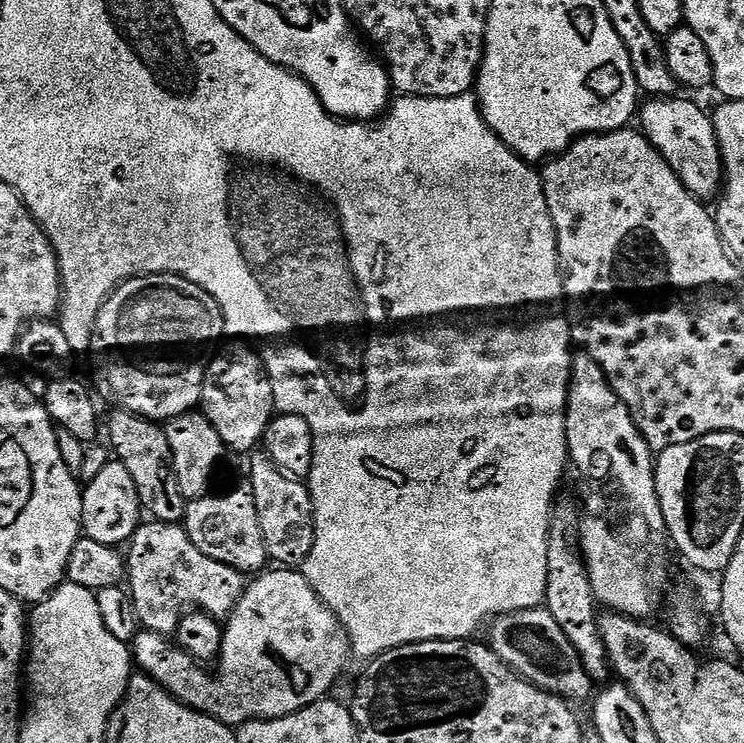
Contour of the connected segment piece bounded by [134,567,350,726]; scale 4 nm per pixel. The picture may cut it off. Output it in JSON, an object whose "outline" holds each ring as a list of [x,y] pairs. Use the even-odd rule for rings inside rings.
{"outline":[[[277,567],[257,575],[253,580],[256,581],[253,584],[251,581],[245,587],[244,597],[232,615],[227,617],[223,629],[224,641],[218,657],[220,673],[217,676],[211,676],[207,667],[193,660],[171,639],[147,630],[137,631],[134,637],[134,660],[143,675],[157,680],[187,708],[204,712],[229,726],[239,726],[251,720],[277,720],[325,699],[331,693],[328,691],[335,686],[336,679],[343,674],[350,657],[346,630],[327,604],[322,602],[314,586],[310,586],[303,571]]]}

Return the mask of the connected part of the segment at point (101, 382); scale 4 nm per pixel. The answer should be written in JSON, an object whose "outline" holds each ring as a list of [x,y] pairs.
{"outline":[[[173,272],[135,276],[119,284],[108,297],[92,331],[91,355],[96,355],[96,384],[99,395],[116,403],[117,409],[167,422],[185,416],[201,403],[208,366],[217,355],[216,343],[225,339],[224,315],[214,298],[194,282]]]}

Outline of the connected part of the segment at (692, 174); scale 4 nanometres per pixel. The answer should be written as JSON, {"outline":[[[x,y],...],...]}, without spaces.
{"outline":[[[649,99],[649,104],[639,109],[639,127],[662,154],[662,158],[666,158],[670,170],[678,174],[688,192],[701,202],[715,201],[721,195],[725,183],[725,165],[720,142],[716,137],[716,127],[712,125],[712,117],[707,111],[704,113],[692,100],[680,99]]]}

